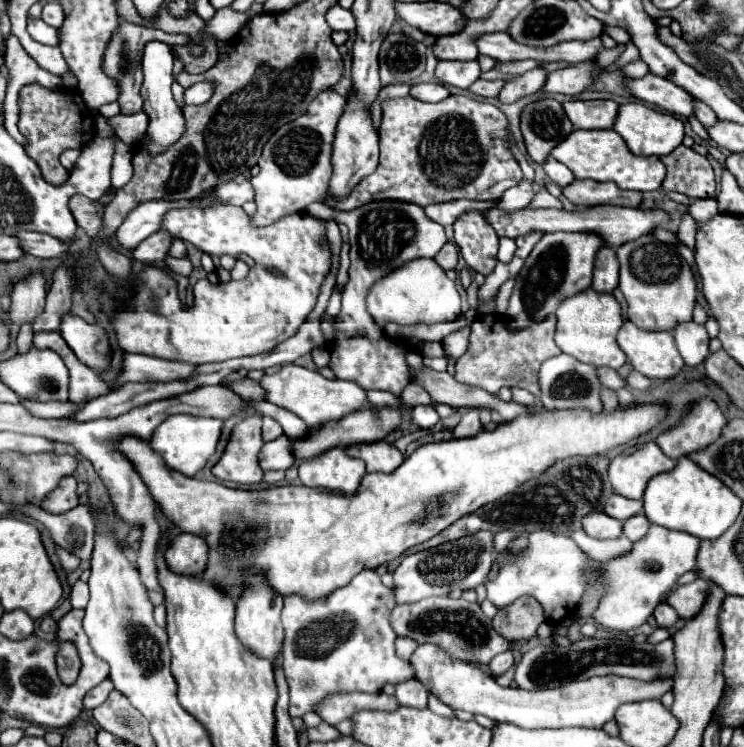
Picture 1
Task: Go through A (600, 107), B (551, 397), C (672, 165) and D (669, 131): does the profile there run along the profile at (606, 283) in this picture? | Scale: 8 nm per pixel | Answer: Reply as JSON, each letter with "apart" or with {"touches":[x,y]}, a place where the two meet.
{"A":"apart","B":"apart","C":"apart","D":"apart"}

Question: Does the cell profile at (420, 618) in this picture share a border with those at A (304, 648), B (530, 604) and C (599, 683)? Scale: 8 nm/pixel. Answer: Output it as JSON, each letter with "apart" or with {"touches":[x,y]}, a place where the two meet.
{"A":{"touches":[391,623]},"B":{"touches":[498,632]},"C":{"touches":[449,655]}}

